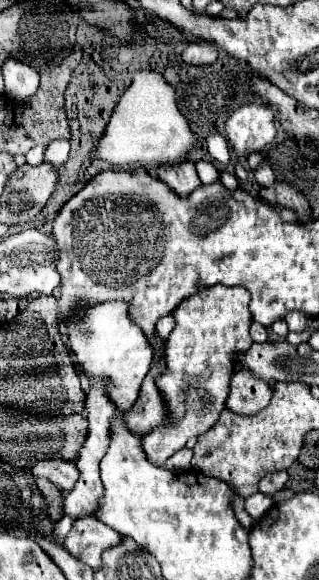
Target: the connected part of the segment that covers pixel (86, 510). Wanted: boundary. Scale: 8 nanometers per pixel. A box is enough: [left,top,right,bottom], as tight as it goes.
[64,377,118,519]

